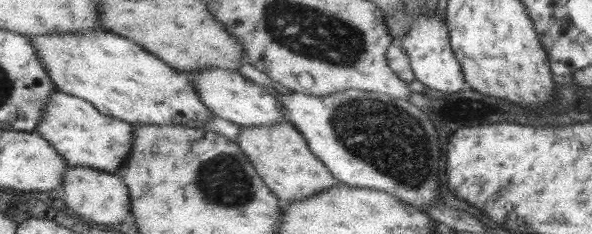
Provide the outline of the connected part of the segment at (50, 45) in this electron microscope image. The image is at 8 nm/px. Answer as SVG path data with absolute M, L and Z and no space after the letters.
M104 28L83 33L62 33L30 37L42 64L47 68L57 90L89 100L100 112L125 120L132 124L186 125L202 127L211 121L215 114L200 98L190 72L174 68L136 44L133 40L106 31Z

